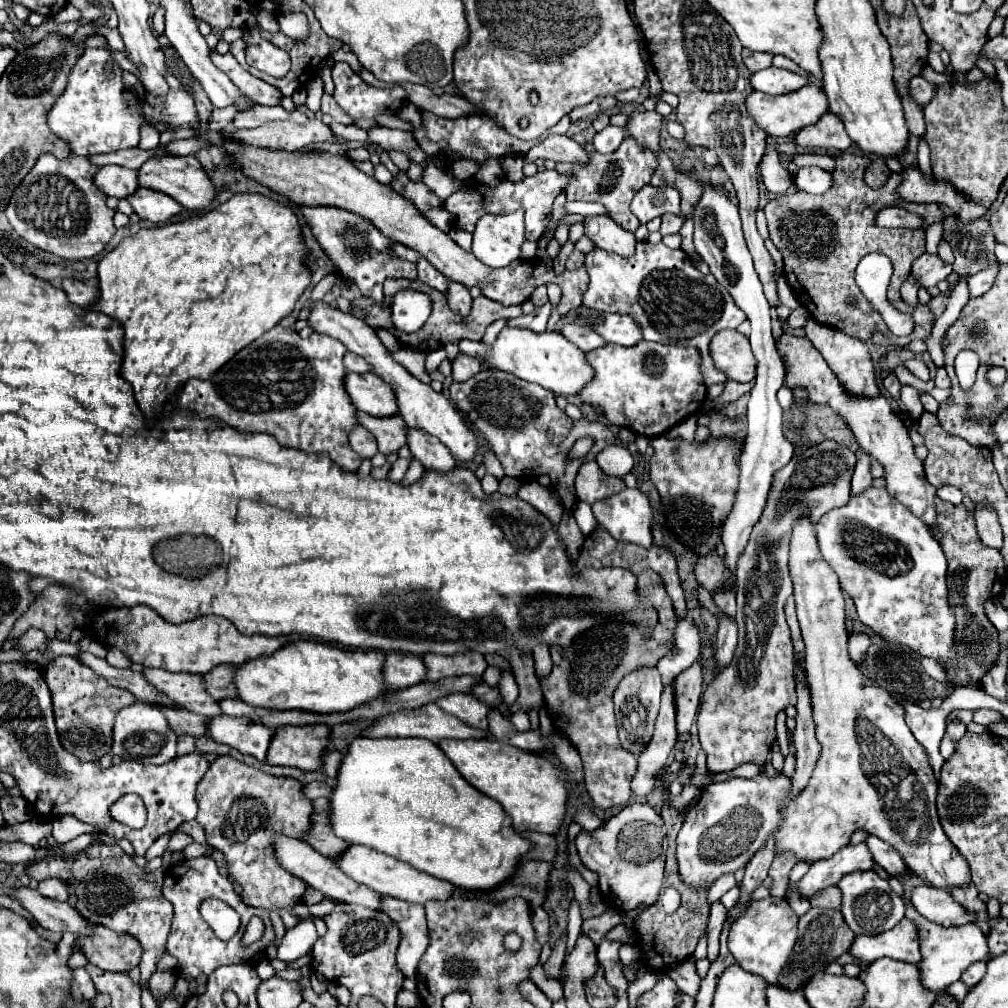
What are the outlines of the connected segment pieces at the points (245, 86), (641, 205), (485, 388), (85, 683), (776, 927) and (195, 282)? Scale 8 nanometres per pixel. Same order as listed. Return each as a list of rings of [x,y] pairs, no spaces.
[[[211,51],[211,59],[213,59],[215,67],[221,69],[239,87],[239,91],[243,91],[243,95],[251,97],[259,105],[279,105],[281,93],[273,85],[269,85],[263,79],[257,79],[249,71],[245,71],[231,53],[221,55],[217,51]]]
[[[645,185],[643,189],[639,189],[631,201],[631,211],[637,215],[637,219],[641,223],[651,221],[657,215],[665,215],[665,213],[673,213],[683,217],[683,221],[687,219],[679,207],[681,195],[677,189],[673,187],[653,187],[653,185]]]
[[[483,369],[469,381],[453,383],[449,387],[451,401],[455,407],[465,415],[469,425],[481,433],[489,445],[489,449],[497,455],[503,465],[505,475],[509,477],[535,477],[535,475],[549,475],[553,489],[561,497],[565,511],[573,511],[577,503],[575,495],[575,475],[581,459],[567,463],[565,457],[571,445],[583,437],[591,435],[595,439],[593,449],[587,455],[587,461],[593,461],[599,451],[609,445],[615,445],[613,431],[603,423],[593,423],[587,419],[573,421],[555,405],[553,391],[539,387],[535,383],[527,383],[515,375],[507,375],[497,369]]]
[[[55,657],[47,669],[45,679],[53,697],[55,723],[65,749],[75,753],[83,761],[97,761],[105,753],[111,751],[111,733],[113,733],[113,717],[119,709],[131,705],[135,695],[127,689],[109,685],[103,677],[95,675],[89,667],[85,667],[75,657]]]
[[[767,897],[763,901],[751,901],[745,915],[741,915],[729,931],[729,951],[737,965],[749,973],[755,973],[769,983],[777,983],[779,969],[787,965],[795,947],[795,913],[779,897]]]
[[[237,193],[209,213],[163,227],[139,229],[107,253],[99,261],[101,297],[93,311],[121,321],[125,329],[121,377],[133,385],[141,411],[153,419],[181,383],[191,377],[209,379],[239,349],[291,315],[297,299],[311,283],[307,259],[307,243],[295,211],[261,193]]]

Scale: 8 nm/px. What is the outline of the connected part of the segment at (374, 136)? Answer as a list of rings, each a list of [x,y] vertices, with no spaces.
[[[371,127],[369,131],[369,139],[377,145],[381,145],[381,149],[395,149],[395,151],[405,151],[407,155],[411,155],[419,165],[423,165],[421,159],[421,149],[417,147],[417,143],[413,141],[413,137],[407,131],[399,131],[399,129],[387,129],[387,127]]]

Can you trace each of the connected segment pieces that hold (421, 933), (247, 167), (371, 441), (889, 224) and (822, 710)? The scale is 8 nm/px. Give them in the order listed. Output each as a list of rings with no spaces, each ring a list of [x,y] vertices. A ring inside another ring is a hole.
[[[381,897],[381,911],[385,911],[401,929],[403,949],[397,951],[397,967],[409,979],[415,979],[417,963],[425,953],[427,939],[427,923],[423,905],[413,905],[395,897]]]
[[[227,141],[227,153],[231,157],[231,165],[241,169],[249,179],[275,189],[281,195],[287,195],[291,201],[299,205],[309,207],[339,207],[343,211],[351,211],[355,215],[363,215],[363,219],[371,219],[383,235],[389,239],[403,243],[421,257],[425,257],[437,271],[441,271],[445,277],[463,283],[465,287],[479,285],[483,289],[483,295],[503,303],[503,305],[521,305],[527,301],[535,287],[543,283],[557,283],[563,289],[563,301],[559,303],[559,313],[567,315],[571,309],[577,309],[581,305],[581,295],[587,289],[589,275],[585,269],[577,271],[563,271],[563,275],[555,275],[553,271],[545,271],[543,263],[539,259],[517,259],[501,269],[491,269],[479,259],[475,259],[473,253],[463,251],[447,233],[439,231],[435,225],[431,225],[407,199],[397,195],[389,185],[383,185],[375,181],[373,177],[359,171],[353,161],[347,155],[341,153],[301,153],[301,151],[271,151],[261,149],[255,145],[243,145],[239,141]]]
[[[355,425],[351,429],[351,433],[349,433],[349,445],[361,457],[373,457],[377,453],[375,437],[367,429],[363,429],[361,425]]]
[[[885,207],[879,211],[875,225],[883,227],[883,229],[897,229],[897,227],[907,227],[907,219],[909,219],[909,227],[917,227],[921,223],[921,219],[913,213],[907,213],[905,209],[897,209],[897,207]]]
[[[799,519],[793,527],[789,569],[795,589],[793,597],[797,603],[797,619],[805,641],[805,667],[811,685],[811,707],[817,725],[817,739],[823,747],[821,757],[809,785],[795,797],[789,797],[791,781],[785,775],[769,779],[759,773],[753,779],[735,777],[719,783],[709,783],[701,791],[699,799],[691,807],[687,807],[685,821],[677,835],[677,863],[681,881],[695,891],[707,889],[721,875],[743,869],[753,859],[753,855],[767,843],[769,835],[775,837],[775,857],[791,853],[799,863],[813,863],[829,859],[841,847],[845,847],[855,829],[865,829],[867,833],[895,847],[911,875],[917,875],[929,885],[949,893],[953,889],[967,889],[971,885],[971,869],[967,867],[967,859],[963,859],[963,855],[955,851],[955,845],[941,829],[935,809],[937,779],[931,771],[931,765],[927,763],[927,751],[923,751],[923,747],[919,747],[919,741],[911,735],[903,719],[903,707],[895,699],[891,699],[891,695],[883,687],[873,681],[869,683],[869,679],[849,659],[849,633],[845,629],[843,591],[839,587],[835,571],[827,567],[825,559],[819,553],[815,527],[809,519]]]

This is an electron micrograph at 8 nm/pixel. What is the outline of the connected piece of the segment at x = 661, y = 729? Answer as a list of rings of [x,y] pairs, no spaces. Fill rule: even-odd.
[[[667,685],[661,697],[661,711],[655,723],[655,735],[647,749],[637,757],[639,767],[635,777],[631,779],[631,793],[635,797],[647,797],[655,789],[657,773],[665,767],[671,749],[677,743],[677,729],[675,729],[675,701],[673,701],[673,687]]]

